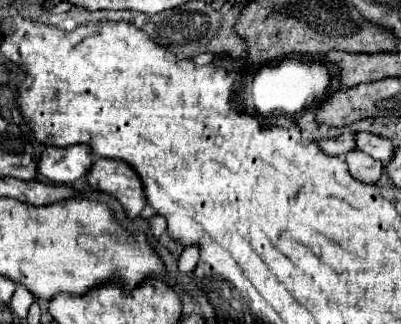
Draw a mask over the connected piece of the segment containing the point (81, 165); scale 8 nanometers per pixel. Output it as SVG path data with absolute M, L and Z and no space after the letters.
M71 145L71 147L45 147L47 151L41 155L41 175L47 181L53 183L73 183L77 179L81 179L83 175L89 173L95 155L91 151L89 145Z

